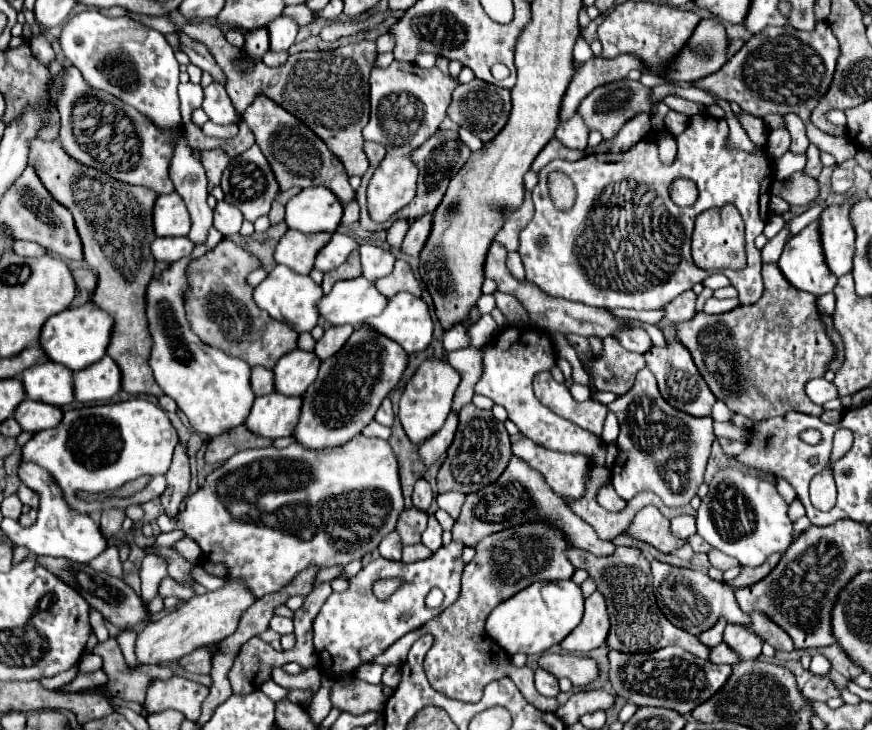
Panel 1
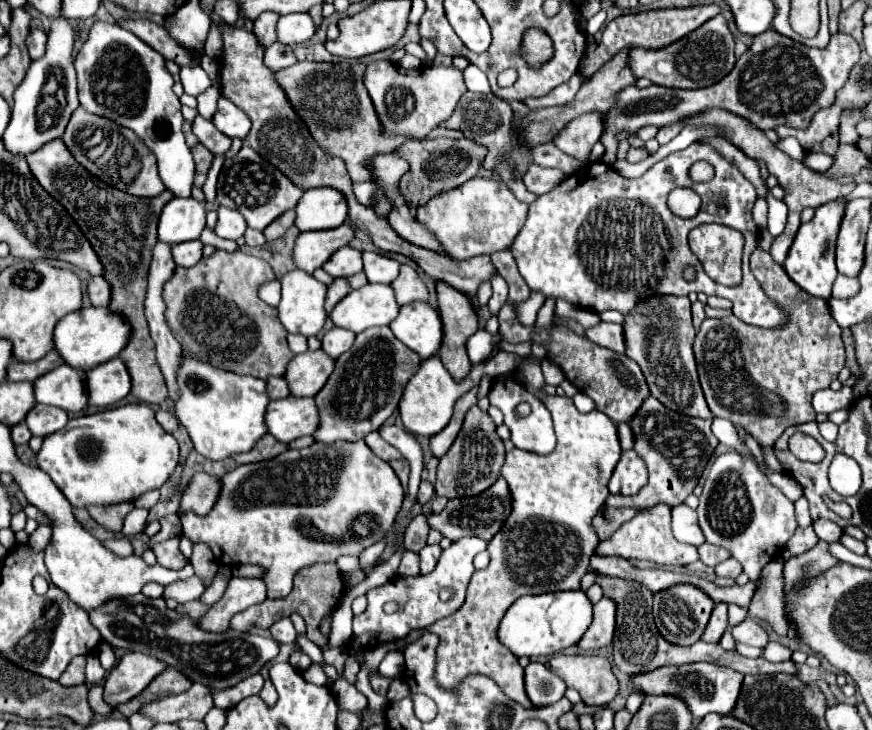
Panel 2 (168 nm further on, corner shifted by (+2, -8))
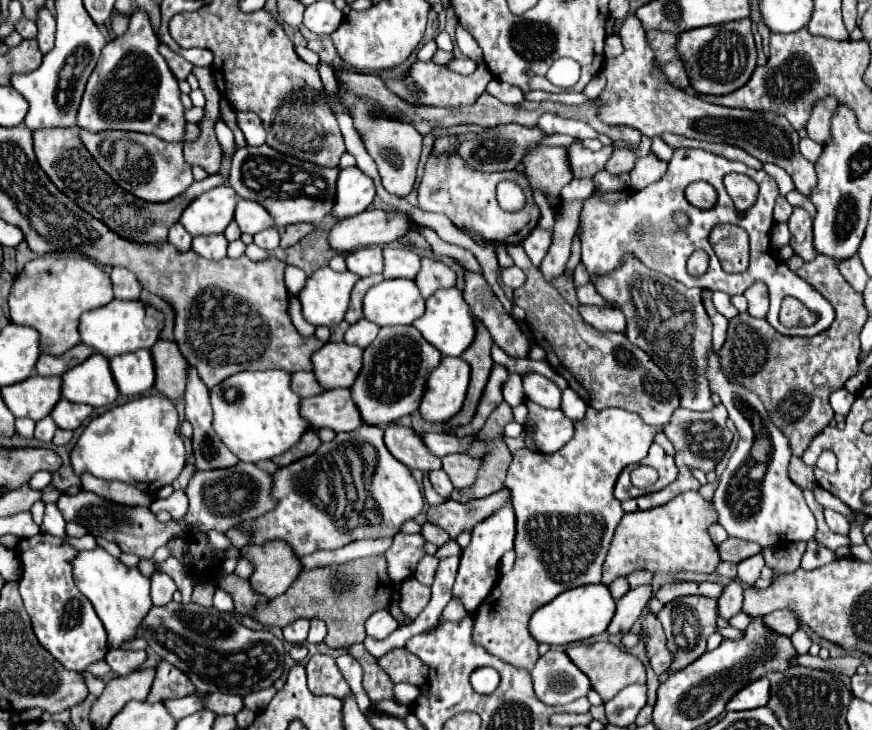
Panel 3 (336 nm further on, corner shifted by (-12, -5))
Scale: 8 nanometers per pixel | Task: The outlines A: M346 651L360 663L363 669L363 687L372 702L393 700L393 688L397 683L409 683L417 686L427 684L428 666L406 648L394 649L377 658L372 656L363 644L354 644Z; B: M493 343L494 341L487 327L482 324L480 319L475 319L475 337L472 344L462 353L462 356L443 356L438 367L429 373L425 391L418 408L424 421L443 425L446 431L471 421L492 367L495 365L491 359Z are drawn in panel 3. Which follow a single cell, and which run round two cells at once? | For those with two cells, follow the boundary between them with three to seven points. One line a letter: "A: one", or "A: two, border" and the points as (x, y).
A: two, border (377, 658), (377, 664), (395, 683)
B: two, border (461, 356), (470, 369), (464, 400), (461, 409), (444, 426)

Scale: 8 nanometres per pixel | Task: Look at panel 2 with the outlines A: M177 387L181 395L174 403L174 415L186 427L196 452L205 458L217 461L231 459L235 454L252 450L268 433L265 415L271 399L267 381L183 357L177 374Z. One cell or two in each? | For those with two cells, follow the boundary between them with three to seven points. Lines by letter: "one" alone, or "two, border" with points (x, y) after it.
A: one

